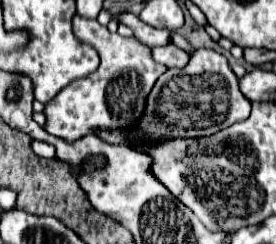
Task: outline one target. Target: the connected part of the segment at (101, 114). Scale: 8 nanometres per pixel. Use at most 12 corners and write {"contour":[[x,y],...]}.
{"contour":[[75,16],[101,58],[45,104],[45,130],[75,142],[129,132],[167,68],[137,38]]}

